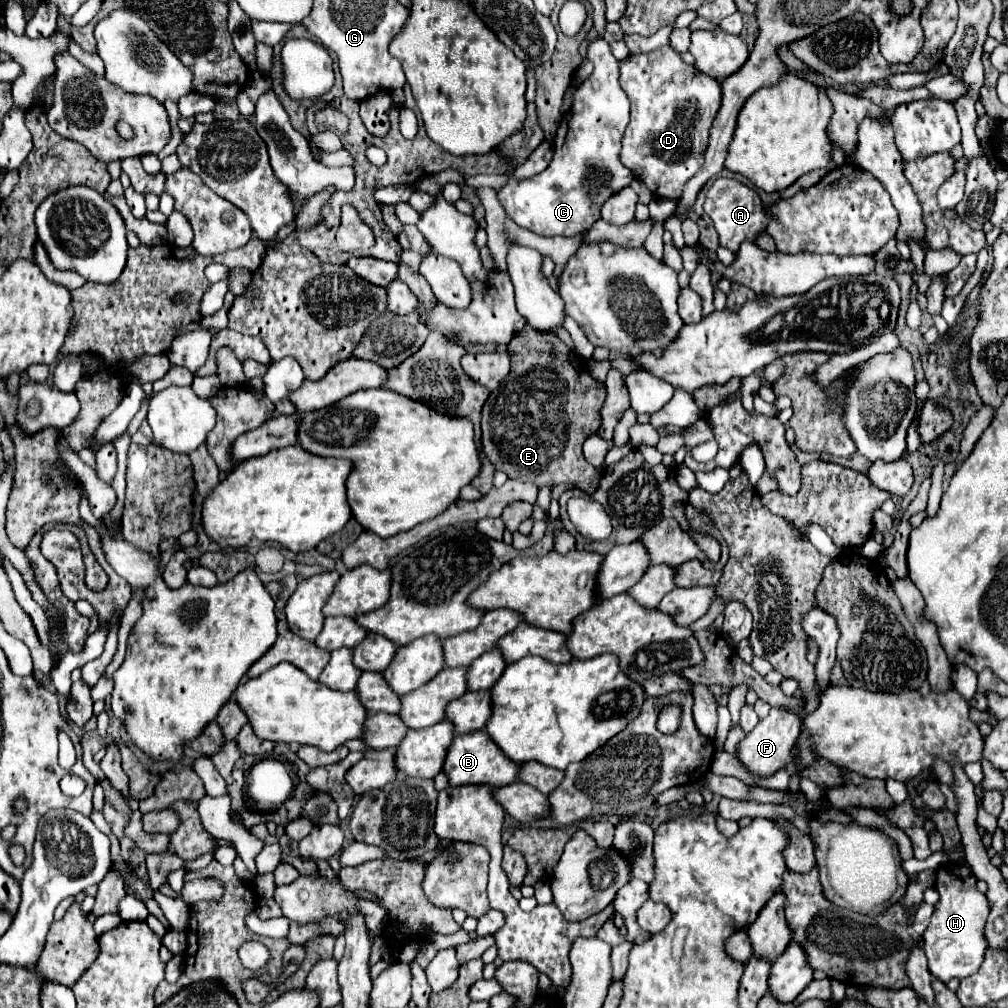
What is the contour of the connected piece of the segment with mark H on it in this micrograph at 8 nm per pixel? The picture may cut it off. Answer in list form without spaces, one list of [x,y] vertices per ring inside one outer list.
[[[965,862],[937,870],[935,888],[941,898],[935,904],[931,924],[923,934],[923,950],[927,954],[931,974],[943,982],[949,982],[951,978],[961,980],[967,978],[967,974],[975,974],[985,958],[987,940],[983,930],[989,914],[989,902],[987,896],[977,890],[977,878]]]

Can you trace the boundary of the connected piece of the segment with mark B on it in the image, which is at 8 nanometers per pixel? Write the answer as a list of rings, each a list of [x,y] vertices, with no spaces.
[[[477,730],[471,734],[455,736],[453,746],[447,752],[443,772],[449,776],[451,786],[461,786],[461,784],[489,784],[489,786],[505,786],[511,784],[519,778],[521,764],[511,762],[509,758],[503,758],[503,752],[495,742],[491,742],[491,736],[485,730]]]

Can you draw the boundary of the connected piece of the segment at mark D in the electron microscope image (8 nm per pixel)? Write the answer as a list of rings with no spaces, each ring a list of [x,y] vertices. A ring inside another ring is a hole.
[[[669,46],[631,56],[621,64],[619,82],[631,100],[631,120],[623,136],[621,162],[655,196],[679,200],[683,186],[703,166],[709,130],[721,106],[721,84],[685,64]]]

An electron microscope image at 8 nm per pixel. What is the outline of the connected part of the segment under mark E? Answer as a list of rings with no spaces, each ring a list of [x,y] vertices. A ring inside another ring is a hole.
[[[529,324],[515,334],[507,350],[511,356],[511,372],[501,386],[489,394],[481,414],[481,442],[489,462],[509,478],[521,482],[531,482],[535,486],[571,482],[591,496],[599,486],[599,470],[581,456],[581,444],[601,428],[601,406],[605,402],[603,384],[595,382],[589,370],[585,378],[585,362],[573,358],[569,348],[555,334],[539,334],[537,330],[531,330]]]

